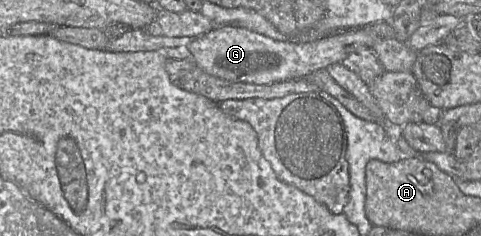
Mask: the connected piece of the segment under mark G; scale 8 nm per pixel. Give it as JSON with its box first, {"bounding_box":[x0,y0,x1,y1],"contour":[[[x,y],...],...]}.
{"bounding_box":[189,26,390,84],"contour":[[[215,26],[212,30],[209,32],[194,38],[191,40],[189,44],[189,51],[190,55],[196,65],[201,68],[204,72],[206,72],[209,75],[222,78],[225,80],[229,80],[232,82],[244,82],[244,83],[252,83],[252,84],[272,84],[275,82],[281,82],[281,81],[287,81],[287,80],[292,80],[292,79],[297,79],[297,78],[302,78],[316,70],[326,68],[331,64],[334,63],[341,63],[350,53],[354,52],[358,48],[373,48],[378,42],[380,42],[383,39],[390,39],[390,38],[382,38],[378,34],[376,34],[374,31],[372,31],[369,27],[365,26],[362,28],[357,28],[357,29],[349,29],[346,31],[338,31],[336,33],[330,34],[327,37],[324,37],[318,41],[314,42],[292,42],[292,41],[277,41],[272,38],[269,38],[265,35],[253,32],[247,28],[243,27],[237,27],[237,26]]]}

